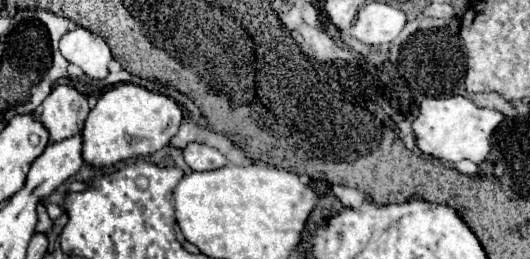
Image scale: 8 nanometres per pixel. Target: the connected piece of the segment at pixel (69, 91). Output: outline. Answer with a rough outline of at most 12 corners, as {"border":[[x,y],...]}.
{"border":[[56,86],[42,102],[50,142],[82,132],[88,96]]}

